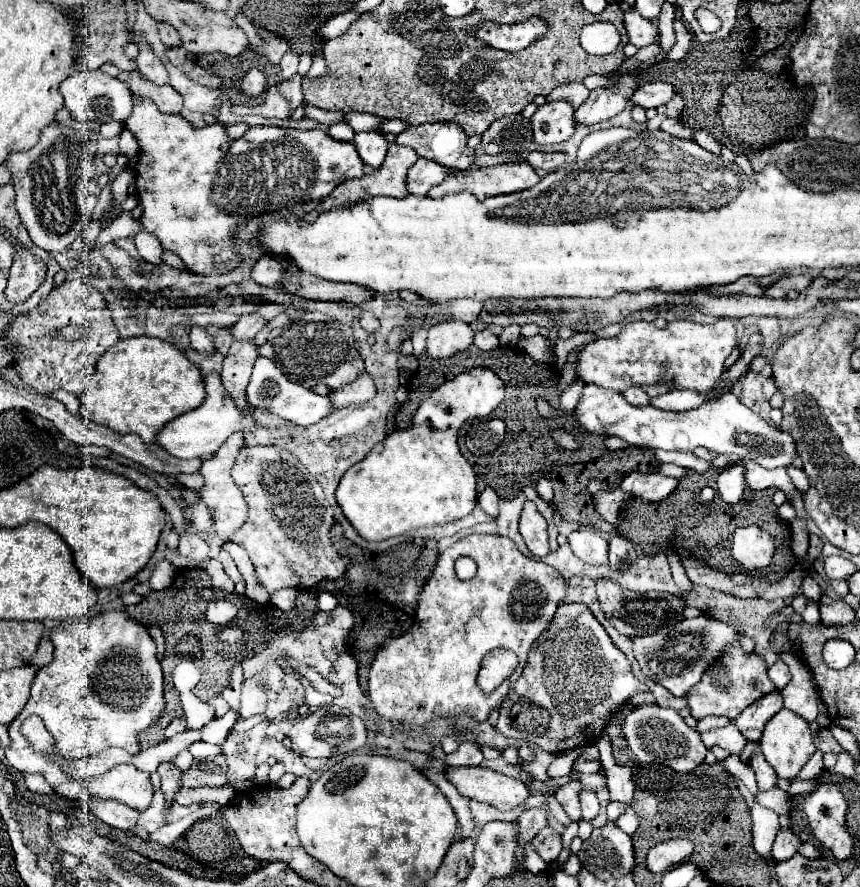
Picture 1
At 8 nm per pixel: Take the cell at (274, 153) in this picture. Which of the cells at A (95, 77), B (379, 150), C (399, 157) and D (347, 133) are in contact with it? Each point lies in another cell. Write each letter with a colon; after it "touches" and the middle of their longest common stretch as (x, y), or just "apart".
A: touches (131, 111)
B: touches (358, 153)
C: touches (341, 183)
D: touches (336, 139)

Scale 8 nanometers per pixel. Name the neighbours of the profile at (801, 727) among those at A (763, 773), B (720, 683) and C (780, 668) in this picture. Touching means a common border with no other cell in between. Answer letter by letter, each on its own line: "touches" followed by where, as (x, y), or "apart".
A: touches (769, 763)
B: apart
C: apart

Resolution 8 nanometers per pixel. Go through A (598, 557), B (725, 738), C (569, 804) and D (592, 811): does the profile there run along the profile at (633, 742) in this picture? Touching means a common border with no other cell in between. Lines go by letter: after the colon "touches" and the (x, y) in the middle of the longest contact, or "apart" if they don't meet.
A: apart
B: touches (702, 741)
C: apart
D: apart

